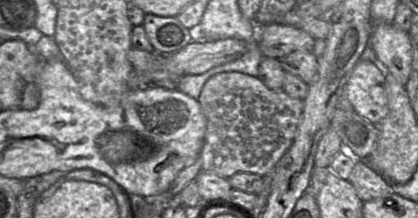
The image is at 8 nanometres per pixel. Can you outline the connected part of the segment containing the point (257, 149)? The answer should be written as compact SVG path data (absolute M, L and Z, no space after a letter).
M239 72L213 75L197 100L206 119L202 171L224 178L238 172L270 173L292 145L304 108L303 100L291 98L283 90L270 90L258 77Z

